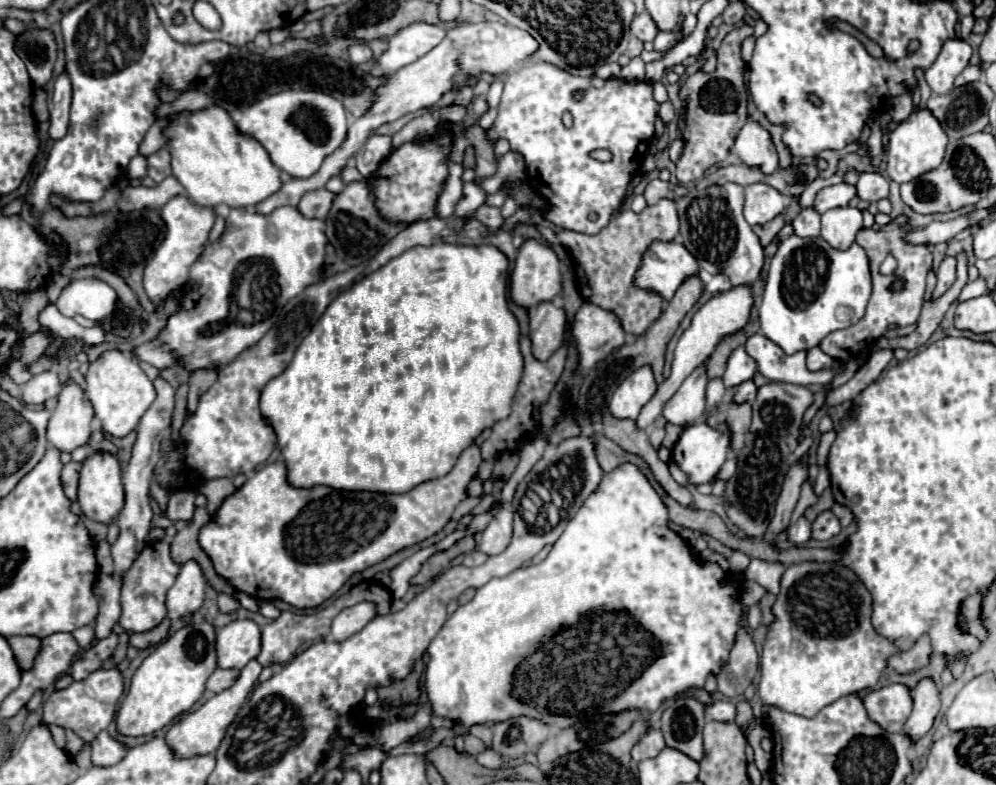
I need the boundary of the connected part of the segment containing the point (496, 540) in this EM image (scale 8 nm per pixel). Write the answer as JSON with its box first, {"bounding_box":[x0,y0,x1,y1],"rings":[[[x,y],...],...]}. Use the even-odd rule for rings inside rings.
{"bounding_box":[478,509,512,555],"rings":[[[502,509],[482,531],[482,541],[478,549],[486,555],[502,553],[512,539],[512,511]]]}

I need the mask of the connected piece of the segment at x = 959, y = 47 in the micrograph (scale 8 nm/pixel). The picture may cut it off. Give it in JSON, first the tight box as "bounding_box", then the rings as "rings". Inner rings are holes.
{"bounding_box":[924,39,972,93],"rings":[[[948,39],[944,41],[936,61],[924,71],[926,83],[930,85],[932,93],[948,93],[954,87],[954,79],[964,71],[970,63],[972,49],[962,39]]]}

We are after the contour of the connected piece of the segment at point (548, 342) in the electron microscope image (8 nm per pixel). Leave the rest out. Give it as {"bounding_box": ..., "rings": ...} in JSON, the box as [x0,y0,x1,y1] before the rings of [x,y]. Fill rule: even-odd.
{"bounding_box":[530,301,566,361],"rings":[[[550,301],[538,303],[530,309],[530,339],[534,357],[546,361],[564,339],[566,311],[554,307]]]}

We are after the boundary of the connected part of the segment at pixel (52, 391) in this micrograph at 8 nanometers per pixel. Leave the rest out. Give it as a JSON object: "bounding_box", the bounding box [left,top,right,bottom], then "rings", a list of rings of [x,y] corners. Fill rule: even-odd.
{"bounding_box":[22,371,62,405],"rings":[[[44,371],[40,375],[32,375],[30,381],[24,385],[22,401],[28,405],[42,405],[46,399],[56,397],[60,387],[62,387],[62,383],[54,371]]]}

